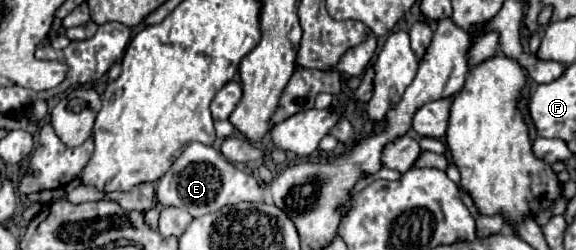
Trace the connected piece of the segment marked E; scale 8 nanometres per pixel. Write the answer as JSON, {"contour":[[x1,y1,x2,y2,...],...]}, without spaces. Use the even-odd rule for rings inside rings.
{"contour":[[193,142,171,166,171,170,157,182,157,200,161,206,173,206,189,212,191,216,203,216,217,212,223,206,239,202,257,202,263,198,263,184,257,182,251,174,243,172,235,164,227,162,221,152,213,146]]}

